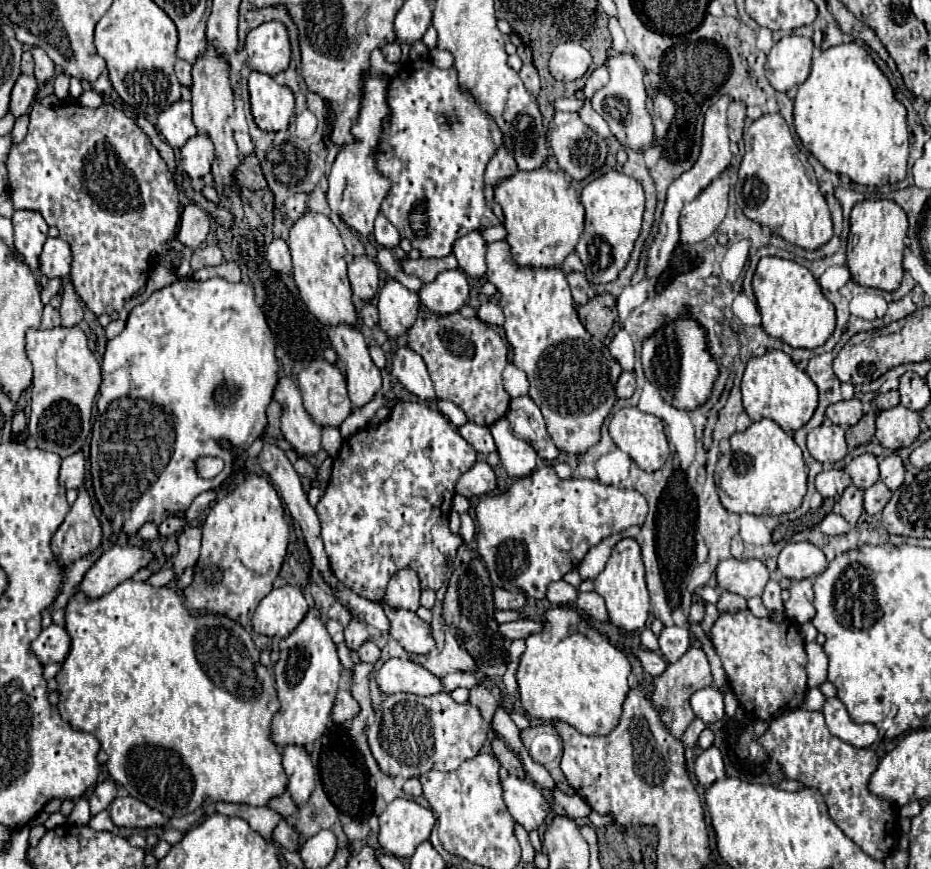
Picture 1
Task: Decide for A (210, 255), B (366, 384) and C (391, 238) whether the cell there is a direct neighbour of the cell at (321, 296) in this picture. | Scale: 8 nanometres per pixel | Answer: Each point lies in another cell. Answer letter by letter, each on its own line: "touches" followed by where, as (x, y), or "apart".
A: apart
B: touches (343, 324)
C: apart

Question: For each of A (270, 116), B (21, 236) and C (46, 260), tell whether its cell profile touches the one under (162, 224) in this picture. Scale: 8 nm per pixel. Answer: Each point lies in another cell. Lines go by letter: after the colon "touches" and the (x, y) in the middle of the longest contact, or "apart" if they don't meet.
A: apart
B: touches (37, 212)
C: touches (71, 254)

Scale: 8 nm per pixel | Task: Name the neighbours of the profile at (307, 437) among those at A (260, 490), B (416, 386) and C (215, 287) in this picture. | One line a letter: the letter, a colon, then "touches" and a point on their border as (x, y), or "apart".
A: apart
B: apart
C: touches (275, 386)

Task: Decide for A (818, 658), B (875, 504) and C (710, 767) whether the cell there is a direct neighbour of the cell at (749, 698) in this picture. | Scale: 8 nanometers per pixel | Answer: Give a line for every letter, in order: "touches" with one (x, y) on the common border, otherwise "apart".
A: touches (805, 665)
B: apart
C: apart

